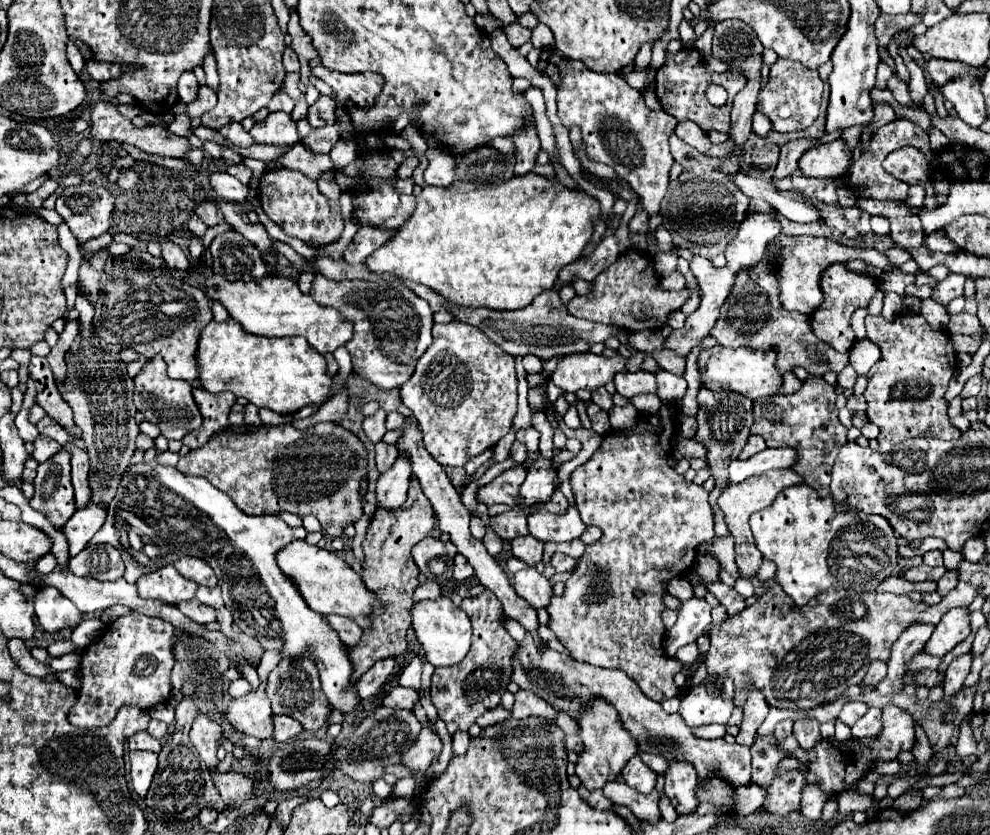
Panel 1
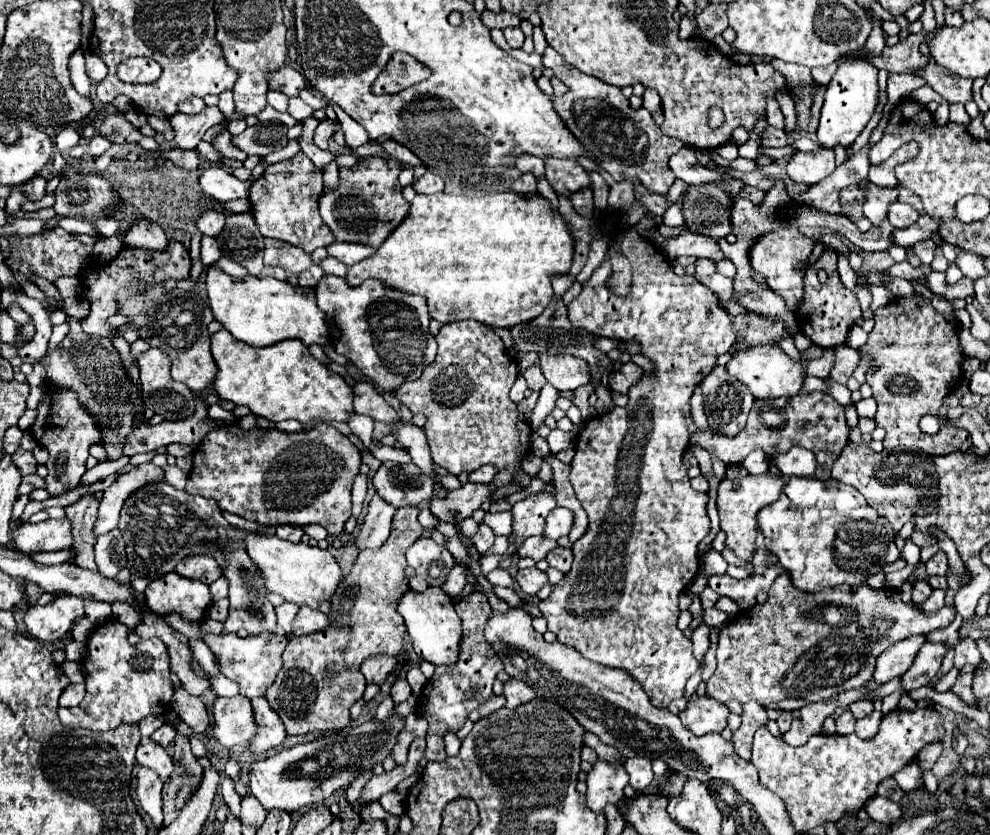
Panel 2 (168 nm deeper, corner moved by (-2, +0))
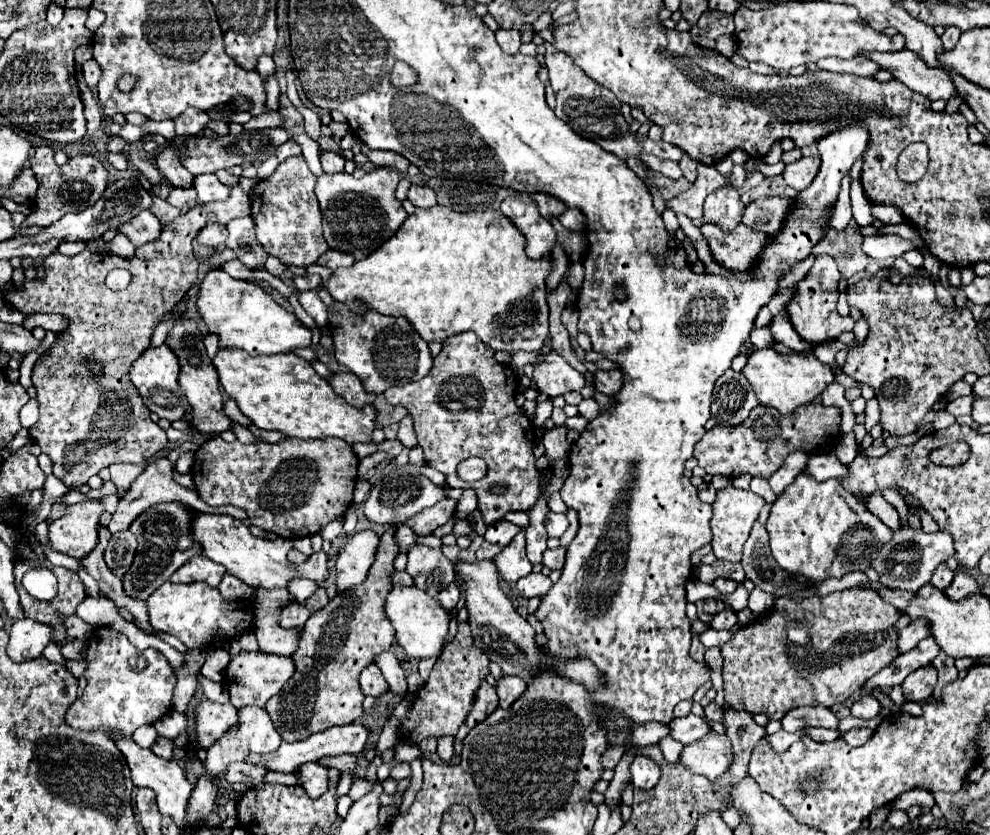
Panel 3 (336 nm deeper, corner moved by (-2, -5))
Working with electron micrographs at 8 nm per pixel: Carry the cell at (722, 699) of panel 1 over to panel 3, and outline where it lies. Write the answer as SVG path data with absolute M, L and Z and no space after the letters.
M689 713L687 717L681 717L681 719L673 719L669 723L669 727L671 727L671 737L679 743L685 743L685 745L705 737L711 731L707 719L697 717L693 713Z

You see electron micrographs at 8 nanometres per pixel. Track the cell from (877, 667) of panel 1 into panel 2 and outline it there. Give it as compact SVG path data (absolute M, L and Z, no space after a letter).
M911 636L911 638L907 638L907 640L901 640L899 644L887 648L887 650L877 658L877 666L875 666L873 680L875 680L877 684L885 684L885 682L893 680L895 676L905 674L905 672L911 668L913 660L915 660L915 656L917 656L917 652L919 652L919 648L921 648L925 642L927 642L925 636Z

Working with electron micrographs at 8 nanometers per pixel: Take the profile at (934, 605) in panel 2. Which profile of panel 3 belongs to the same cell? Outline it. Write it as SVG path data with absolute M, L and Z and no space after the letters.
M919 617L919 619L913 619L905 629L899 631L899 653L905 653L905 651L911 651L921 639L925 639L929 635L929 623L925 621L925 617Z

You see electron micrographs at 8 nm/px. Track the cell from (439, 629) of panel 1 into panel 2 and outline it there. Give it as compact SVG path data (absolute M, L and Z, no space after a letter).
M427 588L425 592L405 592L397 602L397 612L403 616L407 634L411 636L413 650L427 662L439 666L451 666L459 654L459 640L463 632L463 624L455 612L453 600L441 588Z

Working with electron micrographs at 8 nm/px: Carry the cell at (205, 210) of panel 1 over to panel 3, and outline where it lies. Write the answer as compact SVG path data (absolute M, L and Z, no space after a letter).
M221 223L205 225L205 229L199 231L197 239L199 239L201 245L207 245L207 247L219 247L219 245L223 245L225 239L227 239L227 227L221 225Z

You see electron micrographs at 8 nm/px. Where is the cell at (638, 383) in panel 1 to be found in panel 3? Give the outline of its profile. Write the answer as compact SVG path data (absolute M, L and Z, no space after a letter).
M611 369L611 371L597 371L595 373L595 387L601 393L607 395L617 395L623 387L623 373L621 369Z

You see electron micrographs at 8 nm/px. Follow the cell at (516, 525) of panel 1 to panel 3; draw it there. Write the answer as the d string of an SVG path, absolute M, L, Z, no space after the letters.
M501 519L501 521L497 521L497 523L493 523L493 525L487 527L487 531L485 531L485 541L495 543L495 545L499 545L499 547L505 547L505 545L517 535L517 531L519 531L517 525Z

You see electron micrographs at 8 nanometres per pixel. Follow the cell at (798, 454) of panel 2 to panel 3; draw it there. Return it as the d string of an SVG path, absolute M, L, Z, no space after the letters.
M815 453L809 455L809 461L803 469L803 473L811 475L817 481L827 481L827 479L843 479L845 465L833 455L833 453Z

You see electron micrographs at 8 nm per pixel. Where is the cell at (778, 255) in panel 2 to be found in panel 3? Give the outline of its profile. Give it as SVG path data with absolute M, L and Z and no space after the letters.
M705 223L699 227L703 237L707 239L715 261L733 271L753 271L759 267L763 249L771 243L771 235L755 233L755 229L747 229L747 225L735 227L731 233L723 233L719 227Z

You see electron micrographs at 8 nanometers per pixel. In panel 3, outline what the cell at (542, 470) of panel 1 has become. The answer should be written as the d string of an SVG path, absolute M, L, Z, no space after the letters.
M521 527L513 541L501 549L499 557L495 557L495 565L499 575L511 583L531 573L531 563L525 555L525 527Z

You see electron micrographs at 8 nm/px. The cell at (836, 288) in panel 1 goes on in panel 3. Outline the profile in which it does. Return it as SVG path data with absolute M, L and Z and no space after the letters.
M817 255L815 265L807 273L807 277L795 285L795 295L787 305L787 315L791 317L795 331L811 345L823 345L835 341L843 331L851 331L855 325L851 315L843 317L837 311L837 299L839 299L837 283L839 283L839 269L835 259L829 255Z

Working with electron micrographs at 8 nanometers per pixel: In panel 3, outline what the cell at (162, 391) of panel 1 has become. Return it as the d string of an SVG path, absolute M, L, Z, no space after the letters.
M165 345L161 347L149 347L141 353L141 357L133 363L131 367L131 381L133 385L139 389L141 397L143 397L143 403L153 411L157 413L159 417L167 419L167 421L175 421L175 419L181 419L187 409L183 405L183 391L179 389L177 385L177 377L179 377L179 363L177 363L177 357L175 353L171 353L171 349L167 349Z

